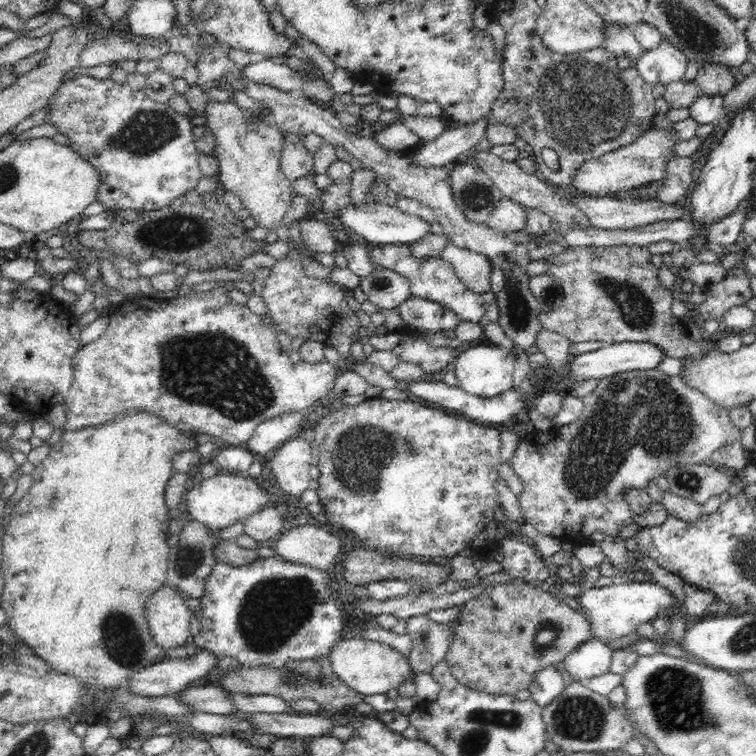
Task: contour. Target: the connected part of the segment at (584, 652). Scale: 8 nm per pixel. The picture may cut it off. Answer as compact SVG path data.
M588 639L585 644L578 646L563 661L566 672L574 681L580 682L583 678L596 678L610 673L613 651L609 646L598 639Z

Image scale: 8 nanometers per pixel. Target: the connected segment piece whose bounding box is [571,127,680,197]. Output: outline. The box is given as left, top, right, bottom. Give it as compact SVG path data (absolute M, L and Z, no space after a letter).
M652 127L629 146L582 163L572 178L571 190L590 197L604 197L615 192L636 190L652 182L662 182L667 177L666 164L676 157L674 148L680 142L675 130L670 130L671 133Z

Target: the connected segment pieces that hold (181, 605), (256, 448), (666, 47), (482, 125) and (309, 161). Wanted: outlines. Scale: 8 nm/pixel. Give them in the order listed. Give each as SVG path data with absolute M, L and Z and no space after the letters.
M168 585L154 592L146 603L146 619L154 643L170 651L191 641L189 632L191 611L186 598Z
M302 411L288 412L260 422L243 447L260 459L272 450L278 450L285 441L300 435L298 430L304 422L304 414Z
M663 39L656 48L643 50L634 64L640 78L654 87L664 87L670 82L683 80L687 62L686 55L679 48Z
M486 118L471 124L452 124L439 138L424 142L409 158L414 164L420 164L420 167L444 167L479 144L486 136L488 124L490 121Z
M284 133L280 171L287 180L294 182L303 176L313 174L314 159L314 153L304 147L298 134Z

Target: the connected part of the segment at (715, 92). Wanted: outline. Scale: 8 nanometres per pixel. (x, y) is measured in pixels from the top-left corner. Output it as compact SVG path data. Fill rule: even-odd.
M706 62L699 66L695 83L704 96L724 96L738 83L739 75L726 66L716 62Z

